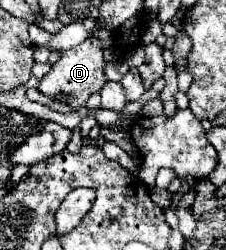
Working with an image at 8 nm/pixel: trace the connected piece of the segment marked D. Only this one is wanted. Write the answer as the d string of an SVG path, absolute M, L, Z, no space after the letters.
M91 36L85 42L81 42L79 46L63 52L63 56L59 58L59 62L53 64L51 72L39 80L39 90L43 94L47 94L47 96L53 96L53 94L69 94L73 98L69 104L73 108L81 108L81 106L85 106L87 98L93 92L99 92L105 86L107 78L105 78L103 66L105 66L105 58L103 58L101 40L95 38L95 36Z

